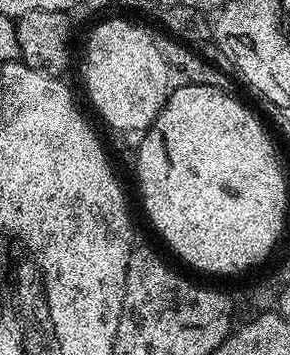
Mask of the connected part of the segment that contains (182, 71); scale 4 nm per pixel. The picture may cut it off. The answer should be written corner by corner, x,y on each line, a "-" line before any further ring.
111,18
108,22
97,23
87,38
87,47
83,50
83,82
87,85
87,98
92,108
115,130
135,135
145,132
157,120
169,96
173,96
177,88
208,86
218,90
232,89
230,80
213,63
194,54
190,45
172,38
166,32
155,30
138,26
135,22
126,22
123,18

